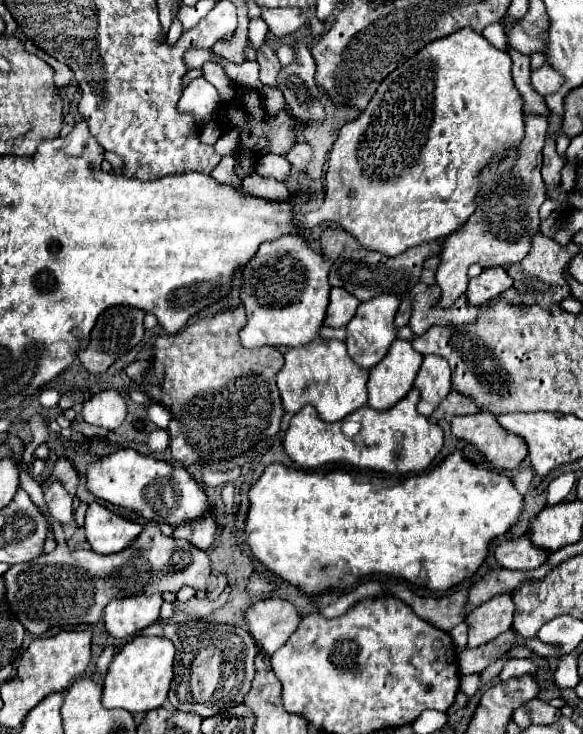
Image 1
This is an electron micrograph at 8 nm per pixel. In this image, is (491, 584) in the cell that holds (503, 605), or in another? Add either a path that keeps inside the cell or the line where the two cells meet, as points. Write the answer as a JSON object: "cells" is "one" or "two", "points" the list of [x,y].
{"cells":"two","points":[[467,614],[471,613],[477,606],[480,606],[481,604],[488,602],[490,599],[493,599],[498,595],[504,593],[511,595]]}

